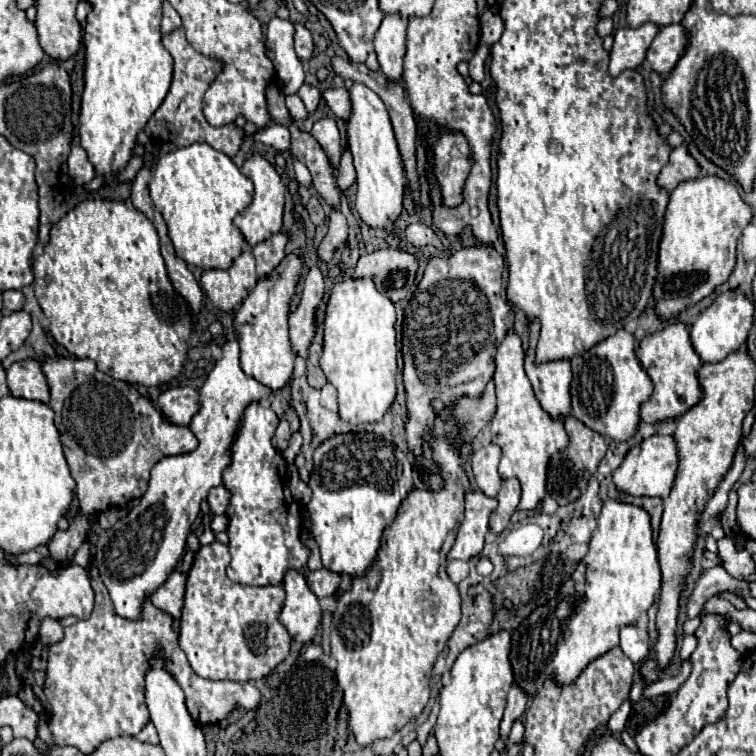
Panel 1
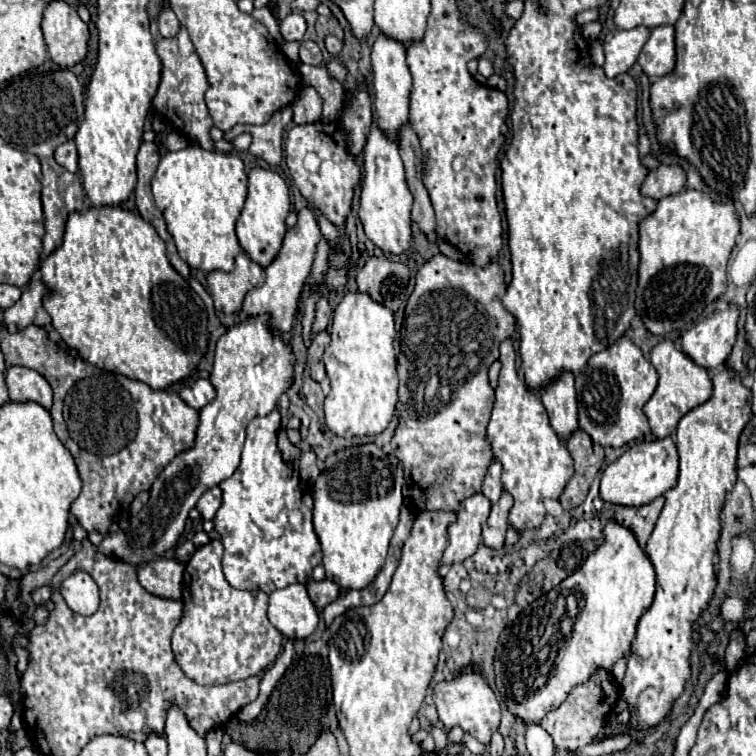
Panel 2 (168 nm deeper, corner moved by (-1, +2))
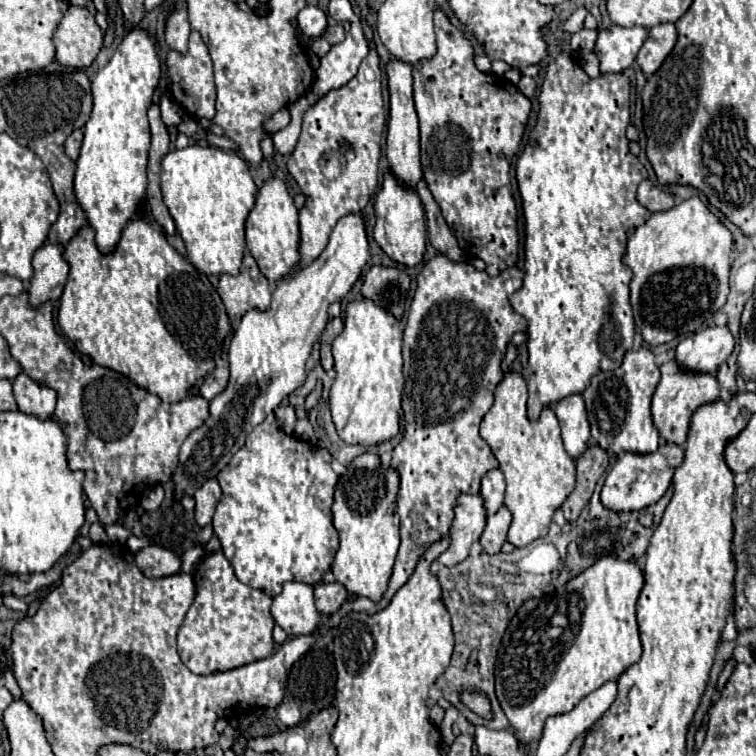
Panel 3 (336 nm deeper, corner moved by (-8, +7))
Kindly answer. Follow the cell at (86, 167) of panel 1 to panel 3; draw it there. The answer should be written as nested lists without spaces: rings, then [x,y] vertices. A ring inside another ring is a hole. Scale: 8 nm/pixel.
[[[75,129],[67,141],[65,141],[65,153],[69,159],[77,159],[79,157],[79,149],[81,149],[81,143],[83,143],[83,131],[81,129]]]

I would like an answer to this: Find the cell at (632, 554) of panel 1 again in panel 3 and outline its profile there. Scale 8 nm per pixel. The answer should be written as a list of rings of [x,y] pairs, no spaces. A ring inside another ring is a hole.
[[[607,555],[607,557],[601,557],[599,561],[595,561],[589,569],[585,569],[583,573],[579,573],[577,577],[569,579],[565,583],[565,595],[557,595],[557,591],[551,595],[551,597],[543,597],[543,603],[541,603],[541,597],[537,599],[529,599],[525,601],[519,611],[515,613],[515,617],[509,621],[509,627],[503,635],[503,641],[501,641],[501,647],[499,647],[499,653],[497,653],[497,669],[495,669],[495,691],[497,691],[497,699],[501,703],[501,709],[505,711],[511,727],[515,729],[517,737],[521,743],[531,743],[531,741],[537,741],[541,737],[541,731],[543,731],[543,723],[547,717],[551,715],[559,715],[559,713],[567,713],[571,711],[581,699],[585,699],[591,691],[599,689],[603,683],[607,681],[615,681],[623,669],[627,669],[629,665],[633,665],[639,657],[641,657],[641,641],[639,641],[639,631],[637,631],[637,619],[635,619],[635,605],[637,605],[637,599],[641,595],[641,589],[645,587],[645,573],[643,569],[639,567],[637,561],[625,561],[625,559],[619,559],[617,555]]]

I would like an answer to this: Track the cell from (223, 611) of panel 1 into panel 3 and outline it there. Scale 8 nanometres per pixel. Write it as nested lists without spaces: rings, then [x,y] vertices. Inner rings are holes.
[[[215,551],[205,555],[193,571],[197,595],[177,633],[177,651],[181,661],[197,675],[231,671],[273,655],[273,617],[269,613],[271,597],[259,589],[243,585],[223,555]]]

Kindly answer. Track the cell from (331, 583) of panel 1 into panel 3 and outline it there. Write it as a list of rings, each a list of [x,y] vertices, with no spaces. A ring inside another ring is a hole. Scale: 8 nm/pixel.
[[[337,581],[315,585],[315,605],[323,615],[333,615],[335,611],[339,611],[345,599],[347,599],[347,589]]]

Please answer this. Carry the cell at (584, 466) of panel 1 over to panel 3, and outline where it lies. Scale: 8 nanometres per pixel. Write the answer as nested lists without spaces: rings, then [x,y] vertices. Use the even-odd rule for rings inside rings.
[[[589,443],[585,453],[577,457],[577,485],[573,493],[567,497],[567,501],[563,503],[567,521],[575,521],[581,509],[589,503],[595,483],[605,473],[607,465],[609,465],[609,457],[605,449],[601,449],[597,443]]]

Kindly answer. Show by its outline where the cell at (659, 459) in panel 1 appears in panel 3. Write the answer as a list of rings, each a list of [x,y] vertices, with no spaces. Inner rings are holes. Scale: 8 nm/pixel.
[[[663,443],[655,453],[623,453],[611,467],[603,491],[601,503],[611,511],[639,511],[659,501],[671,485],[675,469],[683,463],[683,447],[675,443]]]

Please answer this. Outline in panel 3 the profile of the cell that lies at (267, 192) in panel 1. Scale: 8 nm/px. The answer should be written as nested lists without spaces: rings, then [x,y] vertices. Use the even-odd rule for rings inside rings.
[[[271,177],[263,183],[255,199],[255,207],[247,217],[245,229],[247,229],[247,247],[255,257],[261,273],[269,281],[283,279],[299,261],[299,223],[297,223],[297,209],[293,205],[293,197],[289,195],[281,179]]]

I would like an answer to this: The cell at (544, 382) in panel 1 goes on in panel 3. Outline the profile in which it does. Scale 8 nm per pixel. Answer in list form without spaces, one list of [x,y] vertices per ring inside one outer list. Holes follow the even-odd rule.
[[[575,393],[575,395],[569,395],[561,401],[557,401],[553,405],[553,411],[559,419],[567,453],[571,453],[571,457],[579,457],[579,453],[583,453],[583,449],[587,447],[589,437],[591,437],[583,395]]]

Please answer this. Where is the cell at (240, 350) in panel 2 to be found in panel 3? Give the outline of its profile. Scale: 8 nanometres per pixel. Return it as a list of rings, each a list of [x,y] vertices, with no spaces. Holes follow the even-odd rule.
[[[347,215],[337,221],[325,251],[293,277],[279,281],[267,311],[251,309],[243,315],[229,345],[229,385],[211,401],[209,419],[195,429],[181,445],[179,463],[173,473],[173,499],[193,497],[195,489],[217,473],[243,447],[247,429],[274,412],[280,403],[305,383],[305,361],[313,343],[327,323],[327,309],[333,301],[343,299],[369,259],[369,243],[361,215]]]

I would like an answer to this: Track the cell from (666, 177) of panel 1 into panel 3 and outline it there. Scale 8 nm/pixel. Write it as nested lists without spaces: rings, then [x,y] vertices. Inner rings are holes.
[[[645,179],[639,185],[637,197],[639,197],[639,203],[643,203],[649,211],[671,209],[671,205],[673,205],[673,193],[667,187],[655,185],[651,179]]]

